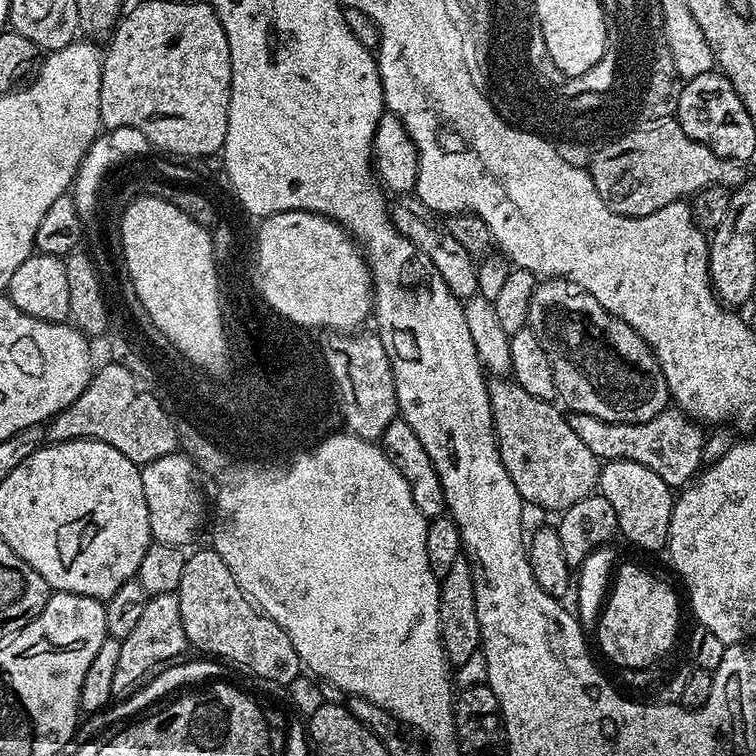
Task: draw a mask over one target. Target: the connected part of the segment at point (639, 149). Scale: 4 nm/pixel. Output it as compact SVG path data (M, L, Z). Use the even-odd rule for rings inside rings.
M666 119L649 128L639 129L635 136L604 148L604 160L596 160L598 194L606 206L619 216L649 216L662 206L675 204L701 192L711 184L735 190L744 183L745 165L739 160L724 160L702 142L690 139L675 119Z

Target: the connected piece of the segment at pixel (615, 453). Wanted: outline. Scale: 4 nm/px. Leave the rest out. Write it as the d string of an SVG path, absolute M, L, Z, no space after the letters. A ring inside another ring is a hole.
M675 406L665 408L645 424L615 424L596 420L590 414L572 412L568 416L568 425L572 427L574 434L578 434L578 438L582 438L586 450L590 450L590 454L594 454L597 460L638 462L654 470L654 474L658 474L662 482L670 486L687 485L701 471L702 446L706 439L705 429Z

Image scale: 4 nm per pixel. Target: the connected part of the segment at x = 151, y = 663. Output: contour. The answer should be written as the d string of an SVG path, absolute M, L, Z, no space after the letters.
M171 592L148 597L146 607L142 609L142 615L140 615L138 623L134 625L134 630L130 634L126 634L126 638L120 641L118 666L114 666L113 693L124 694L135 689L153 670L159 669L169 662L179 661L185 655L183 652L189 651L189 648L186 626L182 626L179 595Z

